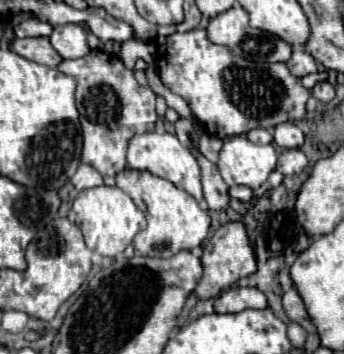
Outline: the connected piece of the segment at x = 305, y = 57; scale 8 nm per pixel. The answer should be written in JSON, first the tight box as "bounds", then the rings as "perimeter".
{"bounds":[287,50,317,78],"perimeter":[[[293,50],[293,56],[291,56],[291,60],[287,62],[287,66],[289,66],[289,72],[293,74],[293,76],[297,76],[297,78],[303,78],[303,76],[307,76],[307,74],[313,74],[313,72],[317,72],[317,62],[315,62],[315,58],[309,54],[309,52],[305,52],[305,50]]]}

